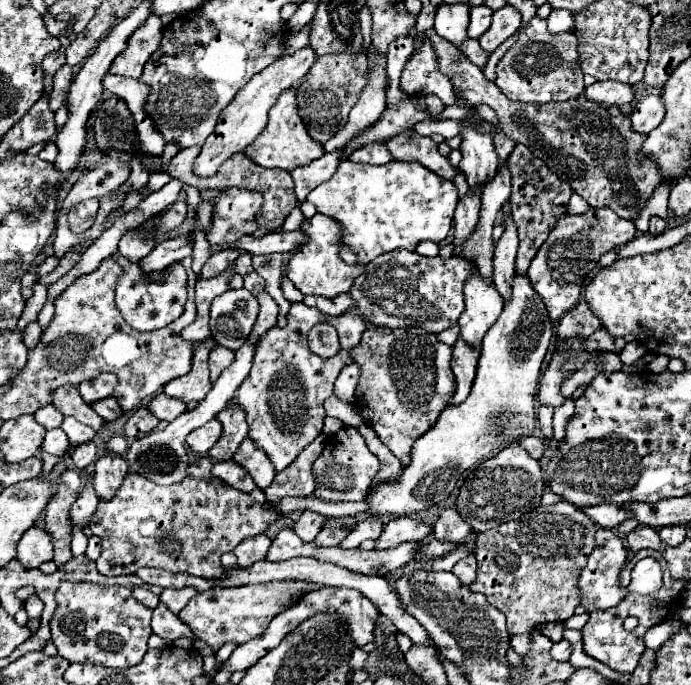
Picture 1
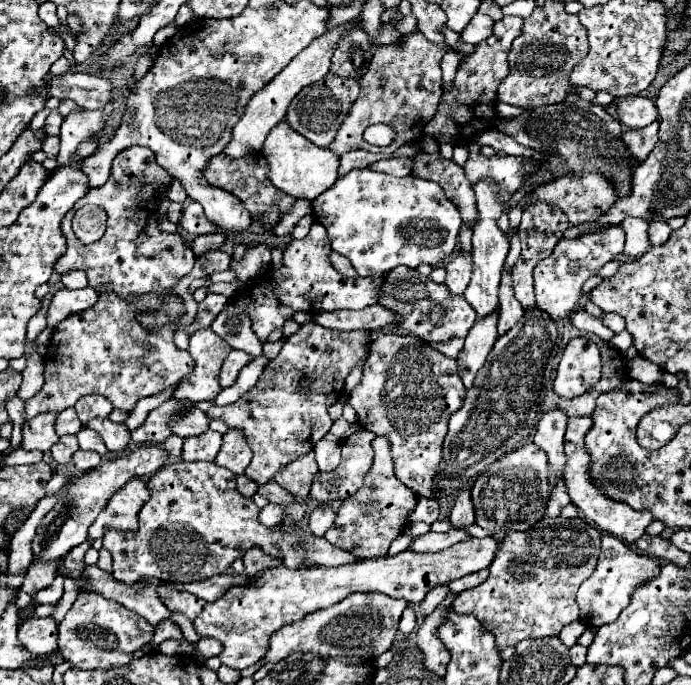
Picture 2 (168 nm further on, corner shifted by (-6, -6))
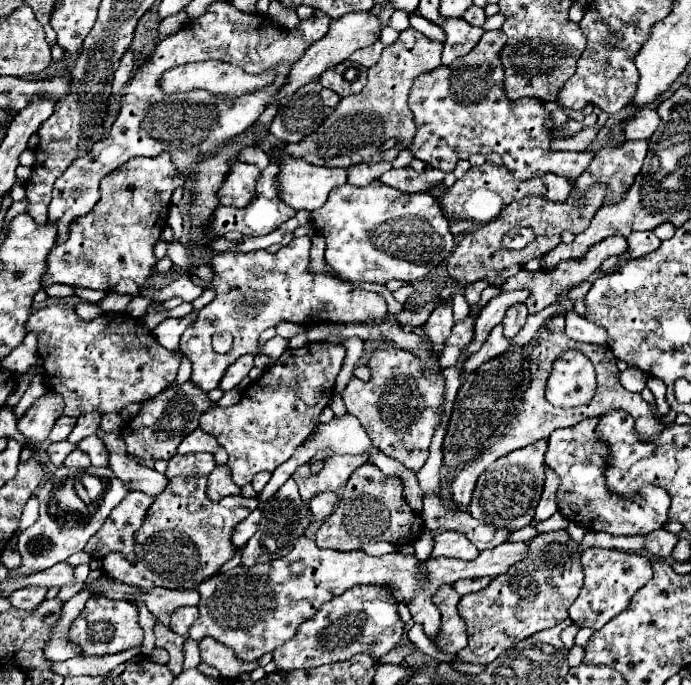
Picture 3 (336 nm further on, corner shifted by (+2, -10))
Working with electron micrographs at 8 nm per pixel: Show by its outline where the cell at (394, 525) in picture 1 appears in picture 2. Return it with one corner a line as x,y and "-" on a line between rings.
450,530
444,534
428,532
424,536
418,536
412,542
412,550
414,552
438,552
438,550
446,550
458,542
464,542
468,538
470,538
470,534
466,530

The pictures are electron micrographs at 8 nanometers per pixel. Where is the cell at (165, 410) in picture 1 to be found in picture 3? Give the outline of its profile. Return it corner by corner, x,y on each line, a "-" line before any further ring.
196,428
182,440
182,444
178,446
178,452
180,454
192,454
192,452
212,452
214,454
216,446
218,442
214,436
202,432
202,428

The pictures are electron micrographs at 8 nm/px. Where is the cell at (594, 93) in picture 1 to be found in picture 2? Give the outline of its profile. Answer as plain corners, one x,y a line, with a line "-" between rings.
628,96
626,100
618,100
616,110
618,110
620,122
624,126
636,128
636,130
644,128
660,118
656,104
642,96

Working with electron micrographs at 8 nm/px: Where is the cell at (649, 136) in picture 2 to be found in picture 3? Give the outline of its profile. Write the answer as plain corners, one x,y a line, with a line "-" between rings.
626,140
622,148
614,148
614,144
604,144
604,148
594,154
594,160
588,164
586,172
578,176
578,196
582,196
582,192
586,192
590,184
606,182
608,194
604,202
620,200
640,172
646,152
648,140

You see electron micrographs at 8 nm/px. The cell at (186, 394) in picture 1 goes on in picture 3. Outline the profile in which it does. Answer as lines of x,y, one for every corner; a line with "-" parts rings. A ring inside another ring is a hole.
310,236
294,238
288,246
282,246
276,254
266,250
258,252
226,252
218,254
212,260
212,268
216,272
210,284
204,284
198,276
192,276
194,284
202,288
216,288
216,298
198,312
196,322
186,328
180,340
182,354
192,362
192,378
190,382
204,392
214,390
220,384
226,368
244,354
258,352
258,336
262,330
272,328
280,322
294,322
302,326
316,324
342,324
342,322
364,322
368,318
386,316
386,302
380,294
362,290
350,282
344,282
334,276
314,274
308,270
308,252
312,246
-
218,332
232,332
234,346
228,354
218,354
212,350
210,338

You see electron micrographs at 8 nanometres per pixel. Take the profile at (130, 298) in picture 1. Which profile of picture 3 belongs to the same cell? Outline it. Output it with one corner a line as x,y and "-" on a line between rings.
168,152
158,158
128,160
122,168
104,176
96,208
70,224
70,236
50,250
42,286
68,284
104,292
114,290
120,280
134,280
138,286
146,286
156,276
154,244
166,226
170,196
178,186
184,186
184,180
176,176

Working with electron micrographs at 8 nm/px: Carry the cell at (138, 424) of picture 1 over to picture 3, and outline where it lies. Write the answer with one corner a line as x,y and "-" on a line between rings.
192,382
182,384
182,388
170,388
160,396
156,396
154,400
148,400
146,404
142,404
140,412
126,422
122,430
128,454
144,460
160,460
160,458
170,460
176,454
176,448
182,442
182,438
194,428
198,428
200,414
206,412
210,406
212,404
208,400
208,394
196,388

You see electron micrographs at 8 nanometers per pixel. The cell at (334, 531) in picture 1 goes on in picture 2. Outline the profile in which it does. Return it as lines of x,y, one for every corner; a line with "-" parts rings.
378,436
374,440
374,452
376,452
376,456
374,456
372,468
364,476
364,486
358,488
358,492
354,496
348,496
342,502
334,524
330,526
330,530
324,536
326,540
334,542
336,548
342,548
358,558
386,556
392,540
400,536
402,528
406,526
408,514
414,510
414,506
418,502
418,496
414,492
410,492
410,488
406,488
394,476
392,460
390,460
390,456
384,456
384,452
390,452
390,444
386,438

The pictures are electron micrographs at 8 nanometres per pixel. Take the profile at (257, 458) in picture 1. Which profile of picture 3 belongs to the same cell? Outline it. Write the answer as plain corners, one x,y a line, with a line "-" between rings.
304,534
298,536
294,548
272,562
256,564
250,568
236,566
228,572
220,572
198,586
200,616
190,626
188,636
192,640
202,640
206,636
230,646
238,660
254,662
266,652
272,652
296,634
300,622
308,620
324,602
340,596
344,590
354,586
374,584
380,588
390,588
390,594
408,606
412,620
424,626
424,632
434,638
440,628
440,612
432,602
432,596
442,586
452,586
462,578
482,578
498,576
506,572
512,564
526,556
524,542
504,542
498,548
482,550
474,560
454,560
454,558
428,558
418,560
416,554
390,552
380,558
370,556
362,550
358,552
338,552
322,550
314,540

